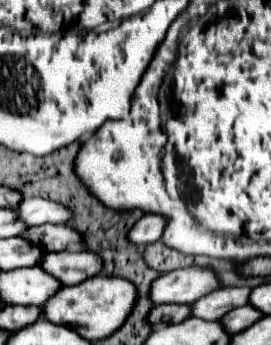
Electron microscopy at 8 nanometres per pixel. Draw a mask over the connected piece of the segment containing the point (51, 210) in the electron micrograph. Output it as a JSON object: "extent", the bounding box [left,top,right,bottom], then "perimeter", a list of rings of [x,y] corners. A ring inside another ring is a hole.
{"extent":[19,198,73,226],"perimeter":[[[25,198],[19,206],[19,216],[27,220],[27,226],[37,224],[67,224],[73,218],[73,212],[53,200],[45,198]]]}

